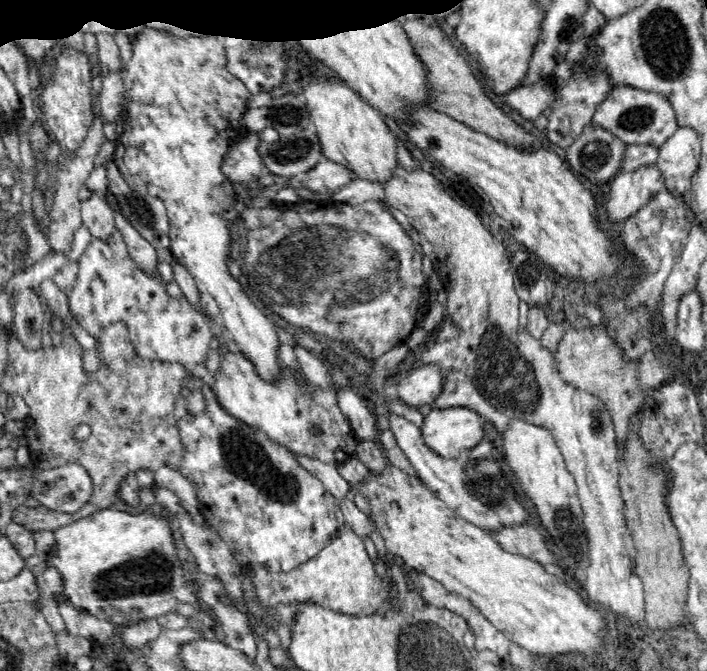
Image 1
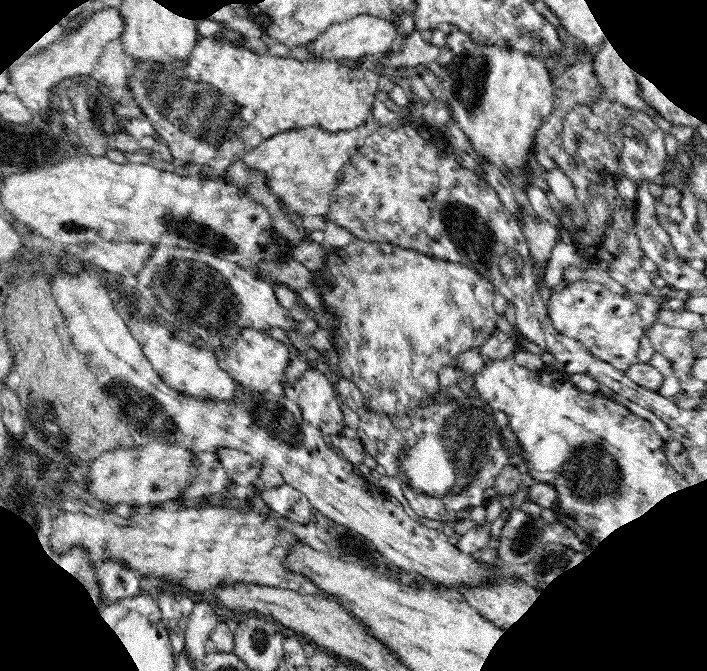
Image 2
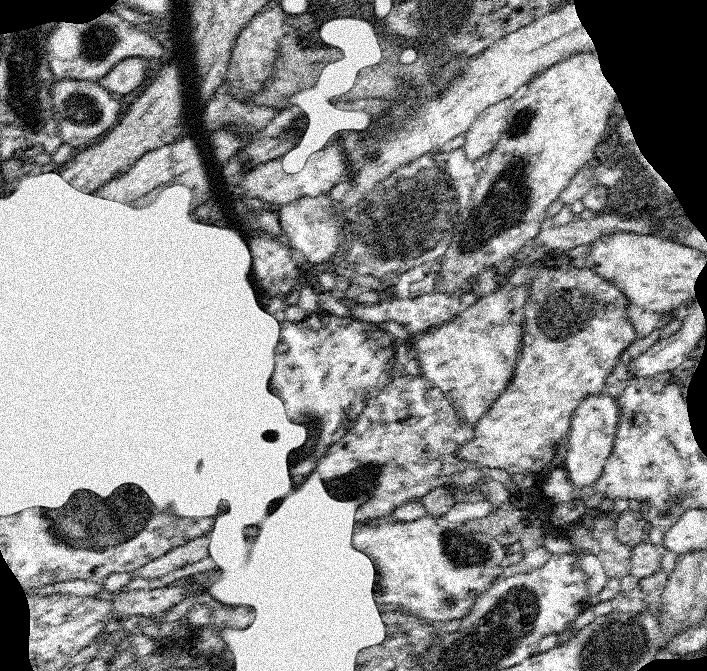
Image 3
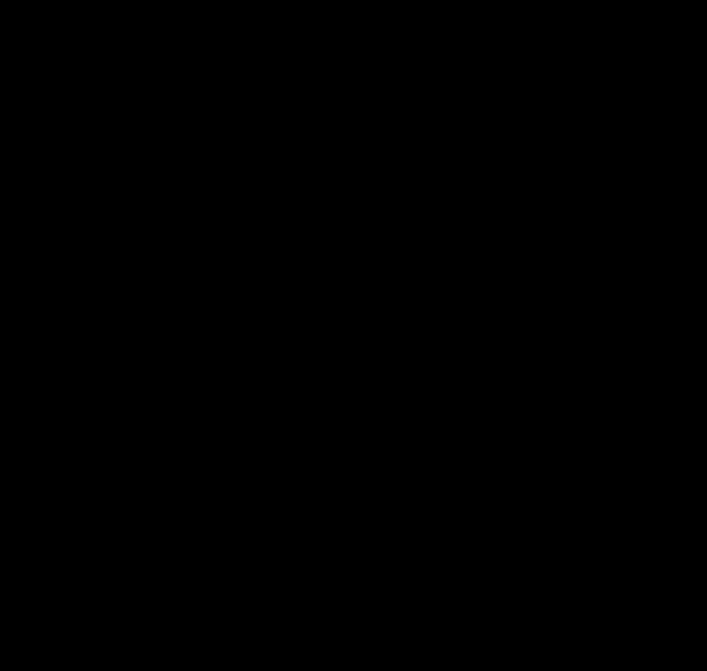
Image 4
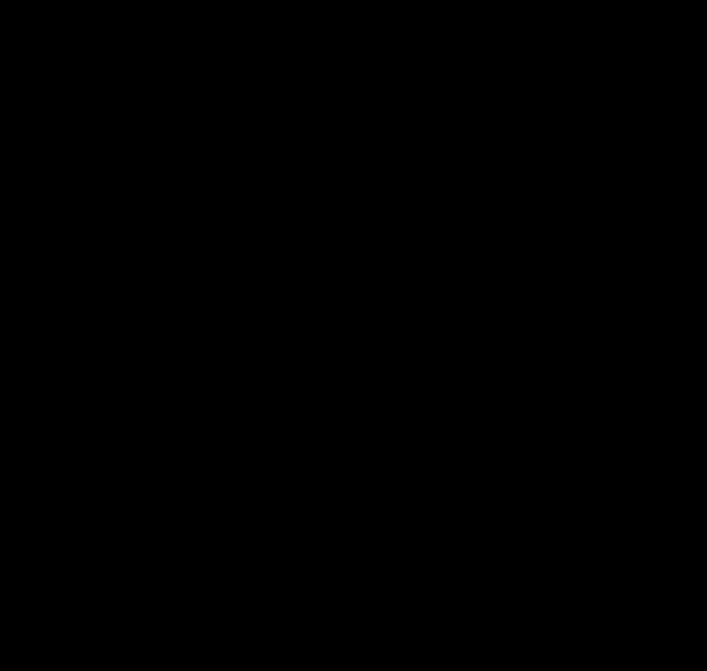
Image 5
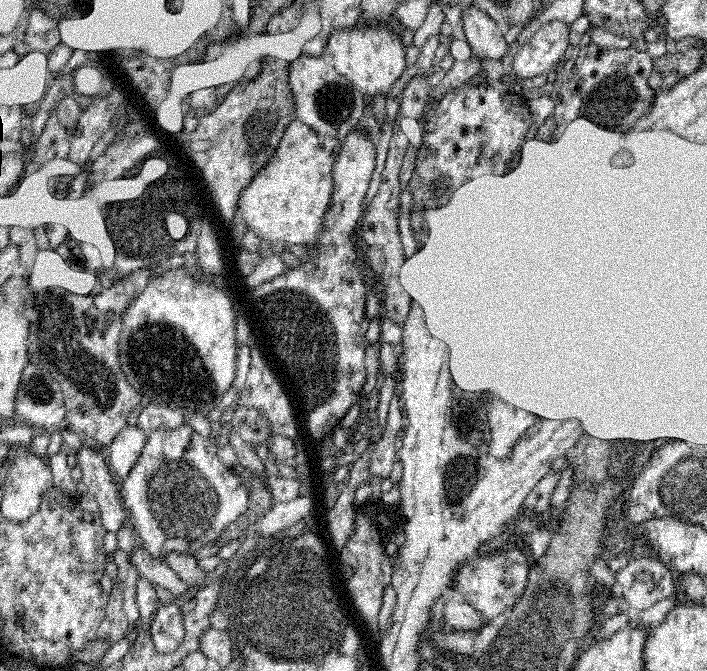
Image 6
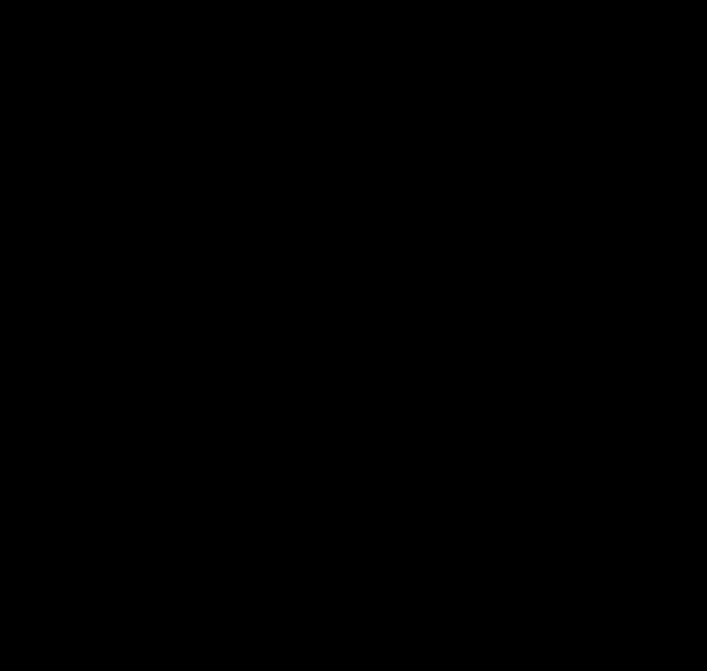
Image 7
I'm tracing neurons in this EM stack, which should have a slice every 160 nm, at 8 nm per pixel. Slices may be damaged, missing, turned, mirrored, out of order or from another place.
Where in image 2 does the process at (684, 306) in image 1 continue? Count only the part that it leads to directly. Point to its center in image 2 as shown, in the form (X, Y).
(118, 582)

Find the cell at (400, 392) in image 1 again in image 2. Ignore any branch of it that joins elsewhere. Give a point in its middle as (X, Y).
(320, 405)

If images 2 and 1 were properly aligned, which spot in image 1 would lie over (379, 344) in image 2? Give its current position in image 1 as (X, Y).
(348, 394)

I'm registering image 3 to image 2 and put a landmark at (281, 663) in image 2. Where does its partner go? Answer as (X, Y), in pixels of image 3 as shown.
(67, 128)

